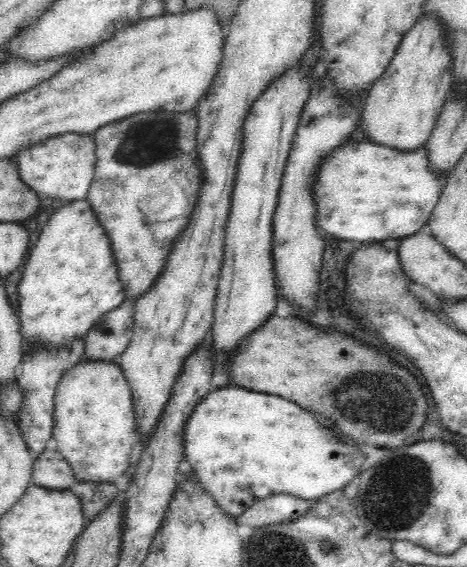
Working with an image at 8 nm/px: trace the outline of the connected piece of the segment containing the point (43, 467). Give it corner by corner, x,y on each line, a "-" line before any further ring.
52,438
46,444
34,459
31,484
50,490
70,489
76,482
70,463
58,452

